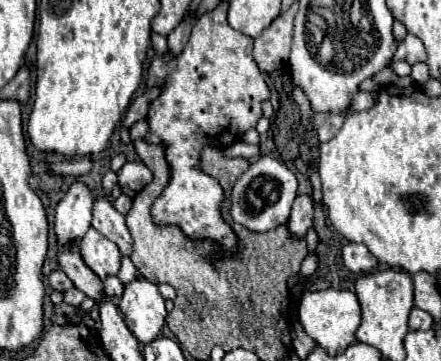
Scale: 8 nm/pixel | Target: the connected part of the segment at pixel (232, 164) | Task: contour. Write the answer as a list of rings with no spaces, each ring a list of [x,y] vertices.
[[[205,146],[199,156],[199,168],[213,176],[225,194],[231,192],[233,182],[247,170],[247,166],[249,162],[245,158],[225,158],[217,148],[211,146]]]

